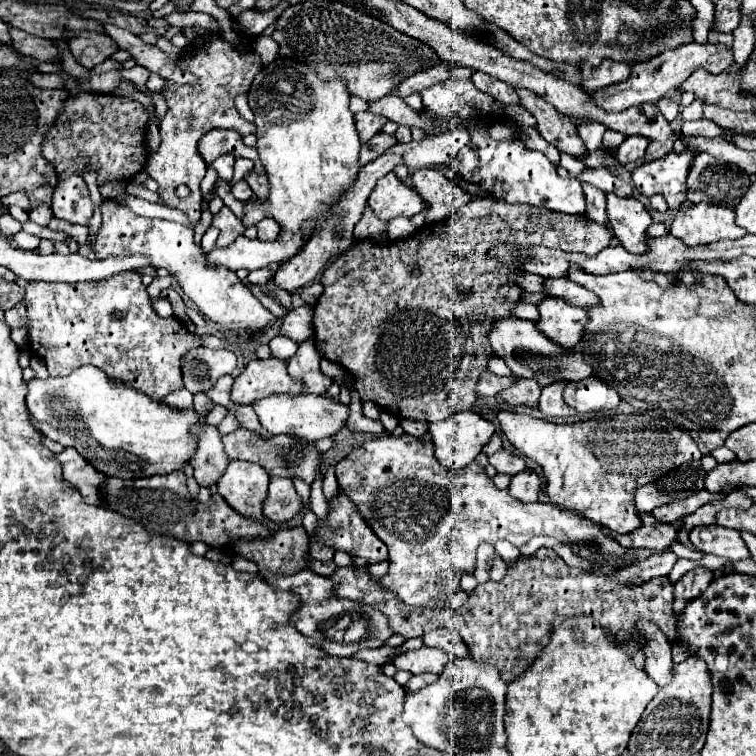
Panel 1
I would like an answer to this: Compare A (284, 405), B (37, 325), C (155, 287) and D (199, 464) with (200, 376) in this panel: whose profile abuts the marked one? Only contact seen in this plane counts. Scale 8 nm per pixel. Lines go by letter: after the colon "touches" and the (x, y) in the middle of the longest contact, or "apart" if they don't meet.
A: apart
B: touches (180, 363)
C: apart
D: apart

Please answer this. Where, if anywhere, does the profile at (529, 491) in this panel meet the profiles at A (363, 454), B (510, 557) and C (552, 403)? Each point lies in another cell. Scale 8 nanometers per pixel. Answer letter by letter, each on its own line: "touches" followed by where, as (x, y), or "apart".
A: touches (519, 498)
B: apart
C: apart

